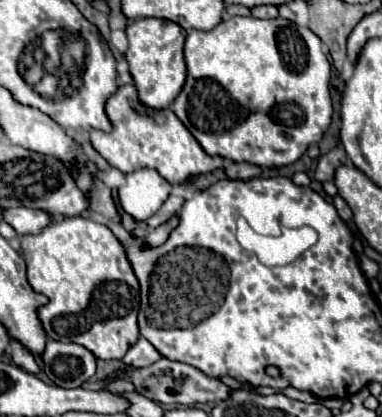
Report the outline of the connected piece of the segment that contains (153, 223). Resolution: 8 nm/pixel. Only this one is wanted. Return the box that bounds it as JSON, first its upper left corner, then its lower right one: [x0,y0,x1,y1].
[146,194,184,228]

